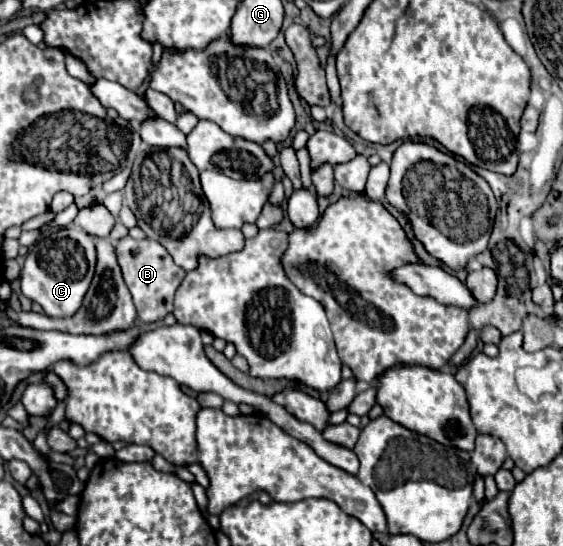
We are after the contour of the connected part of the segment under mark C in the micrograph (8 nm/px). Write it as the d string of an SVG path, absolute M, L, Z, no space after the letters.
M67 226L47 236L41 236L25 258L21 270L21 292L29 300L41 304L47 316L71 316L79 310L83 296L89 288L95 270L95 244L93 238L75 228Z

